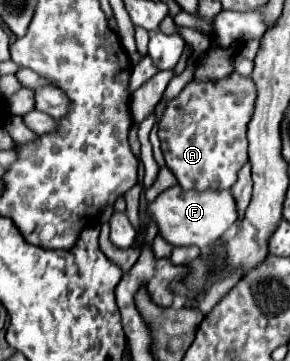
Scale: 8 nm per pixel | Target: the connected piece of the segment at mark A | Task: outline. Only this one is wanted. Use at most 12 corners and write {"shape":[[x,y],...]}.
{"shape":[[254,82],[186,84],[160,122],[186,190],[232,188]]}

